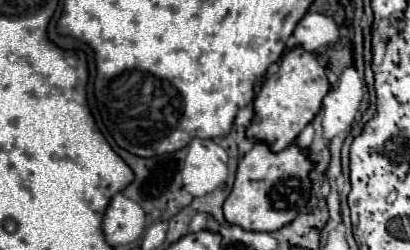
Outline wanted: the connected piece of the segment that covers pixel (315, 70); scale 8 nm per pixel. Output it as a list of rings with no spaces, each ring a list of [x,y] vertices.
[[[301,47],[291,49],[287,55],[283,55],[277,69],[271,71],[263,81],[253,101],[255,117],[247,127],[247,137],[267,143],[273,153],[283,151],[297,139],[301,129],[307,123],[311,123],[313,117],[319,113],[321,101],[329,93],[329,89],[331,85],[329,85],[325,67],[317,63],[317,57],[313,53],[303,51]]]

